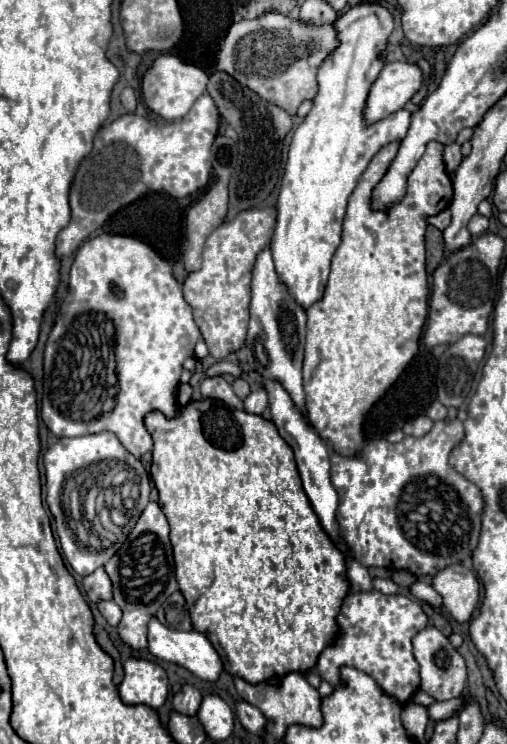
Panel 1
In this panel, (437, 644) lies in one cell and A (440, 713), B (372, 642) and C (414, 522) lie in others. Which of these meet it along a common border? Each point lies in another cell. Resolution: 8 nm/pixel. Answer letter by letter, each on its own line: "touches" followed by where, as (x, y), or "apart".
A: touches (443, 702)
B: touches (415, 657)
C: apart

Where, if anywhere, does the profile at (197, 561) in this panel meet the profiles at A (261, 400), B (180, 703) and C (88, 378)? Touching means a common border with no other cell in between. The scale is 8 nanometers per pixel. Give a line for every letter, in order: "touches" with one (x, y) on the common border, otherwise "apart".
A: touches (251, 412)
B: apart
C: touches (164, 414)

